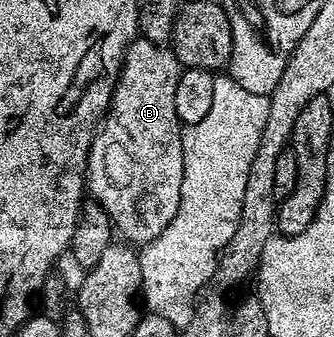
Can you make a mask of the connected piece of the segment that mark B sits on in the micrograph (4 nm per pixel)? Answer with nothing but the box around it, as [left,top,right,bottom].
[86,36,184,243]

